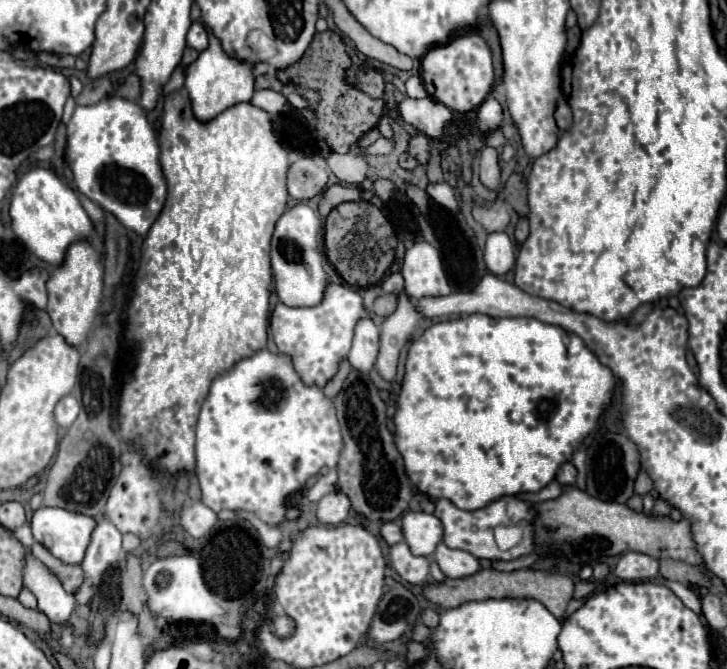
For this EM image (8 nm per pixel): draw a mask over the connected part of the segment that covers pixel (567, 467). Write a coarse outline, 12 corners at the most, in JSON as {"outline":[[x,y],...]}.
{"outline":[[571,462],[563,464],[557,474],[559,484],[575,484],[577,470]]}

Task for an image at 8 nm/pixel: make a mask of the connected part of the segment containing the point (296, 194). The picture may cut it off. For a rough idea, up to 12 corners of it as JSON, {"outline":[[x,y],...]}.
{"outline":[[305,156],[291,164],[289,194],[311,200],[325,190],[329,172]]}

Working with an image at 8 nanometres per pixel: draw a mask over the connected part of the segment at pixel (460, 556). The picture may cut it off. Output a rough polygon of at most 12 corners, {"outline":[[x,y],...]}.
{"outline":[[443,542],[435,562],[447,578],[469,578],[481,570],[467,550]]}

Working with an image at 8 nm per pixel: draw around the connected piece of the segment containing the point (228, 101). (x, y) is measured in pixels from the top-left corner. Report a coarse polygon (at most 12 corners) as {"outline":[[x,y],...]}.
{"outline":[[217,36],[189,64],[193,114],[211,120],[255,92],[253,64]]}

